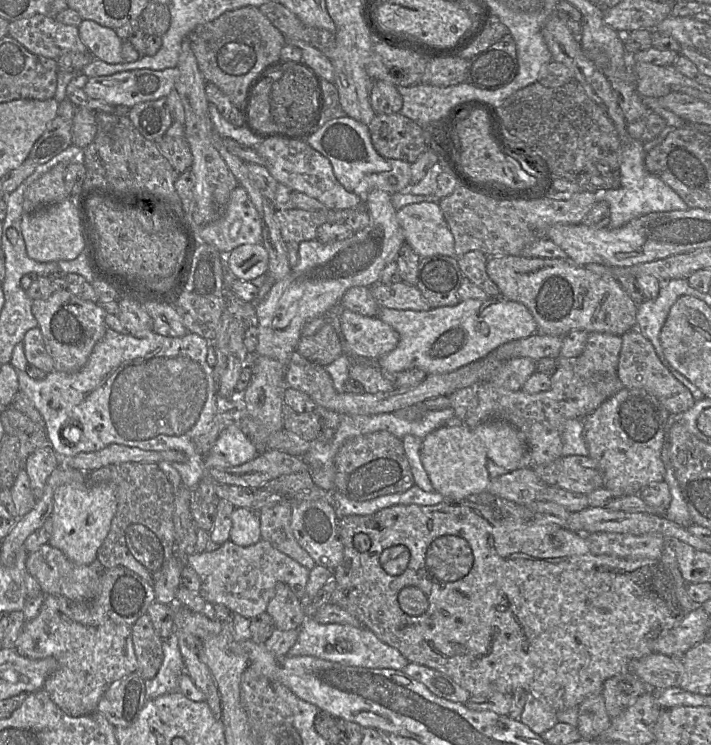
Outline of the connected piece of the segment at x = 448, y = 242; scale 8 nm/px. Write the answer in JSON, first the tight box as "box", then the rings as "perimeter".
{"box":[397,202,456,258],"perimeter":[[[438,202],[409,204],[397,210],[404,240],[421,258],[434,255],[456,257],[454,237]]]}

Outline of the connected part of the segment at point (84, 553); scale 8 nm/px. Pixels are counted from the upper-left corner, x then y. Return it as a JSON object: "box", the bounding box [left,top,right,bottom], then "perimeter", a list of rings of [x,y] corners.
{"box":[48,480,117,565],"perimeter":[[[86,480],[84,484],[64,484],[59,486],[53,495],[53,511],[50,516],[52,534],[48,544],[61,550],[74,563],[90,565],[97,558],[98,549],[109,532],[116,509],[117,501],[112,484],[100,483],[91,485]]]}

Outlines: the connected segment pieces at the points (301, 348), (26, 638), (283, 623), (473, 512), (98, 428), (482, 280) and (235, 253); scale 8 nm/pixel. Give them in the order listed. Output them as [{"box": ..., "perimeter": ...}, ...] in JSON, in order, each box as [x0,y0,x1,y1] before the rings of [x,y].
[{"box":[295,322,343,367],"perimeter":[[[325,322],[313,335],[301,336],[295,351],[308,361],[322,367],[343,354],[341,341],[328,322]]]},{"box":[16,566,155,717],"perimeter":[[[117,566],[100,574],[100,592],[90,600],[71,600],[61,595],[45,595],[38,615],[26,621],[16,641],[16,651],[31,660],[54,657],[58,667],[45,681],[45,690],[52,701],[66,714],[79,717],[97,710],[98,703],[111,685],[136,672],[138,661],[132,640],[132,627],[155,601],[152,584],[133,571]]]},{"box":[265,582,307,631],"perimeter":[[[282,582],[276,585],[265,612],[273,618],[276,628],[283,631],[299,629],[307,619],[302,599]]]},{"box":[331,499,689,712],"perimeter":[[[469,499],[469,500],[462,500],[462,501],[445,501],[445,502],[442,502],[442,503],[439,503],[439,504],[436,504],[436,505],[431,505],[431,506],[420,506],[420,505],[416,505],[416,504],[410,504],[410,505],[394,505],[394,506],[390,506],[390,507],[386,507],[386,508],[383,508],[383,509],[381,509],[381,510],[379,510],[379,511],[377,511],[377,512],[375,512],[375,513],[373,513],[373,514],[370,514],[370,515],[348,515],[348,516],[339,516],[339,515],[338,515],[338,520],[337,520],[337,527],[338,527],[338,532],[339,532],[339,535],[340,535],[340,538],[341,538],[341,541],[342,541],[342,544],[343,544],[343,560],[342,560],[342,561],[341,561],[341,563],[340,563],[340,564],[339,564],[339,565],[338,565],[338,566],[337,566],[337,567],[336,567],[336,568],[335,568],[335,569],[334,569],[334,570],[333,570],[333,576],[332,576],[332,579],[333,579],[333,580],[334,580],[334,581],[335,581],[335,583],[336,583],[336,587],[335,587],[335,590],[334,590],[334,592],[333,592],[333,594],[332,594],[332,598],[331,598],[331,602],[332,602],[332,603],[334,603],[334,604],[335,604],[335,605],[338,605],[338,606],[339,606],[339,607],[341,607],[341,608],[342,608],[342,609],[344,609],[344,610],[346,610],[346,611],[347,611],[347,612],[349,612],[349,613],[350,613],[350,614],[352,614],[352,615],[353,615],[353,616],[354,616],[354,617],[355,617],[355,618],[357,618],[357,620],[358,620],[358,621],[359,621],[359,622],[360,622],[360,623],[361,623],[361,624],[362,624],[362,626],[363,626],[363,627],[366,627],[366,628],[367,628],[367,629],[369,629],[369,630],[370,630],[370,631],[372,631],[372,632],[373,632],[373,633],[374,633],[374,634],[375,634],[375,635],[376,635],[376,636],[377,636],[377,638],[378,638],[378,639],[379,639],[379,640],[381,640],[381,641],[382,641],[382,642],[384,642],[384,643],[386,643],[386,644],[387,644],[387,645],[389,645],[389,646],[391,646],[391,647],[393,647],[393,648],[396,648],[396,649],[397,649],[397,650],[398,650],[398,651],[399,651],[399,652],[400,652],[400,653],[401,653],[401,654],[402,654],[402,655],[403,655],[403,656],[404,656],[404,657],[405,657],[405,658],[406,658],[406,659],[407,659],[407,660],[408,660],[408,661],[409,661],[409,662],[413,662],[413,663],[416,663],[416,664],[420,664],[420,665],[423,665],[423,666],[427,666],[427,667],[429,667],[429,668],[433,668],[433,669],[435,669],[435,670],[438,670],[438,671],[440,671],[440,672],[442,672],[442,673],[444,673],[444,674],[445,674],[445,675],[447,675],[447,676],[448,676],[448,677],[450,677],[450,678],[451,678],[451,679],[452,679],[452,680],[453,680],[453,681],[454,681],[454,682],[456,682],[456,683],[457,683],[457,684],[458,684],[458,685],[460,685],[460,686],[461,686],[461,687],[462,687],[462,688],[464,688],[464,689],[466,689],[466,690],[467,690],[467,691],[468,691],[468,692],[469,692],[469,693],[470,693],[470,694],[471,694],[471,695],[492,695],[492,694],[495,694],[495,693],[502,693],[502,694],[512,694],[512,693],[513,693],[513,692],[514,692],[514,691],[515,691],[515,690],[516,690],[516,689],[524,689],[524,690],[525,690],[525,691],[526,691],[526,692],[532,692],[532,693],[533,693],[533,694],[534,694],[534,695],[536,695],[536,696],[538,696],[538,697],[539,697],[539,698],[540,698],[540,699],[541,699],[541,700],[543,700],[543,701],[544,701],[544,702],[545,702],[545,703],[547,703],[547,704],[548,704],[548,705],[550,705],[550,706],[551,706],[551,707],[552,707],[552,708],[553,708],[553,709],[554,709],[554,710],[555,710],[555,711],[556,711],[556,712],[560,712],[560,711],[563,711],[563,710],[566,710],[566,709],[569,709],[569,708],[572,708],[572,707],[577,707],[577,706],[579,706],[579,705],[580,705],[580,704],[581,704],[581,703],[582,703],[582,702],[583,702],[583,701],[584,701],[584,700],[585,700],[585,699],[586,699],[586,698],[588,698],[588,697],[589,697],[589,696],[592,696],[592,695],[594,695],[594,694],[596,694],[596,693],[599,693],[599,692],[602,692],[602,687],[603,687],[603,684],[604,684],[604,682],[605,682],[605,681],[606,681],[606,680],[607,680],[607,679],[609,679],[609,678],[611,678],[611,677],[613,677],[613,676],[615,676],[615,675],[617,675],[617,674],[621,674],[621,673],[625,673],[625,672],[629,672],[629,671],[630,671],[630,669],[629,669],[629,666],[630,666],[630,663],[631,663],[631,662],[632,662],[632,661],[633,661],[633,660],[634,660],[634,659],[637,659],[637,658],[640,658],[640,657],[642,657],[642,656],[645,656],[645,655],[647,655],[647,654],[650,654],[650,653],[652,653],[652,652],[653,652],[653,651],[652,651],[652,642],[653,642],[653,641],[654,641],[654,640],[655,640],[655,639],[656,639],[656,638],[657,638],[657,637],[658,637],[658,636],[659,636],[659,635],[660,635],[660,634],[661,634],[661,633],[662,633],[662,632],[663,632],[663,631],[664,631],[664,630],[667,630],[667,629],[668,629],[668,628],[670,628],[670,627],[672,627],[672,626],[673,626],[673,625],[674,625],[674,624],[676,624],[676,622],[678,622],[678,621],[679,621],[679,620],[680,620],[680,619],[681,619],[681,618],[682,618],[682,617],[683,617],[683,614],[684,614],[684,613],[689,613],[689,612],[683,612],[683,610],[682,610],[682,609],[681,609],[681,607],[680,607],[680,605],[679,605],[679,603],[678,603],[678,601],[677,601],[677,598],[676,598],[676,595],[675,595],[675,590],[674,590],[674,583],[673,583],[673,580],[672,580],[672,578],[671,578],[671,576],[670,576],[670,574],[669,574],[669,573],[668,573],[668,572],[667,572],[667,571],[666,571],[666,570],[665,570],[665,569],[664,569],[664,568],[663,568],[663,567],[662,567],[662,565],[661,565],[661,564],[660,564],[660,562],[659,562],[659,560],[651,560],[651,559],[628,559],[628,558],[620,558],[620,557],[615,557],[615,556],[610,556],[610,555],[594,555],[594,554],[593,554],[593,553],[592,553],[592,552],[591,552],[591,551],[590,551],[590,549],[589,549],[589,547],[588,547],[588,545],[587,545],[587,542],[586,542],[586,540],[585,540],[585,535],[584,535],[584,534],[578,534],[578,533],[575,533],[575,532],[572,532],[572,531],[570,531],[570,530],[568,530],[568,529],[566,529],[566,528],[564,528],[564,527],[562,527],[562,526],[559,526],[559,525],[557,525],[557,524],[554,524],[554,523],[550,523],[550,522],[541,522],[541,521],[538,521],[538,520],[515,520],[515,519],[511,519],[511,518],[507,518],[507,517],[504,517],[504,516],[502,516],[502,515],[501,515],[501,514],[500,514],[500,513],[499,513],[499,510],[497,510],[497,509],[496,509],[496,508],[495,508],[495,507],[494,507],[494,506],[493,506],[493,505],[485,505],[485,503],[476,503],[476,502],[474,502],[474,499]]]},{"box":[16,328,222,489],"perimeter":[[[107,328],[86,364],[74,373],[52,371],[44,379],[35,380],[25,371],[16,369],[19,391],[27,395],[43,417],[49,445],[61,459],[97,451],[110,444],[146,451],[177,450],[186,455],[184,463],[159,462],[157,465],[175,489],[181,485],[194,489],[207,474],[204,455],[197,451],[196,439],[207,432],[222,408],[215,390],[213,367],[206,362],[208,342],[190,332],[181,337],[167,337],[152,332],[146,337],[137,338]]]},{"box":[458,250,500,297],"perimeter":[[[478,250],[465,253],[458,258],[458,265],[464,277],[481,288],[490,297],[500,296],[500,290],[486,271],[488,256]]]},{"box":[226,243,268,281],"perimeter":[[[262,243],[235,247],[226,256],[226,266],[231,274],[243,281],[266,274],[268,262],[268,253]]]}]

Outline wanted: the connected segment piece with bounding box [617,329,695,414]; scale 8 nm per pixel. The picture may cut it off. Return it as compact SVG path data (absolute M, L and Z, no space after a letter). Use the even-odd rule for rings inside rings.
M632 329L622 336L617 375L624 387L643 389L655 396L670 414L685 412L694 405L695 399L689 389L661 363L652 343L637 329Z

